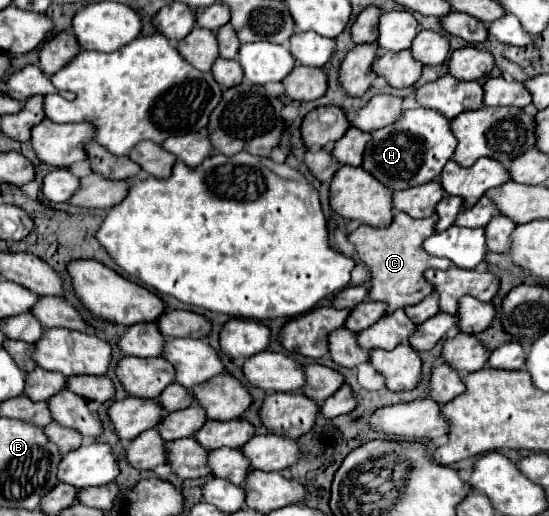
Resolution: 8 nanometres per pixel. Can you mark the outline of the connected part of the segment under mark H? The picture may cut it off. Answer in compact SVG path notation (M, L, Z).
M417 107L405 111L399 123L373 131L373 139L367 145L361 167L393 191L409 189L415 185L435 181L441 175L445 163L453 157L455 147L457 139L451 133L449 119L445 115L439 115L439 111Z

